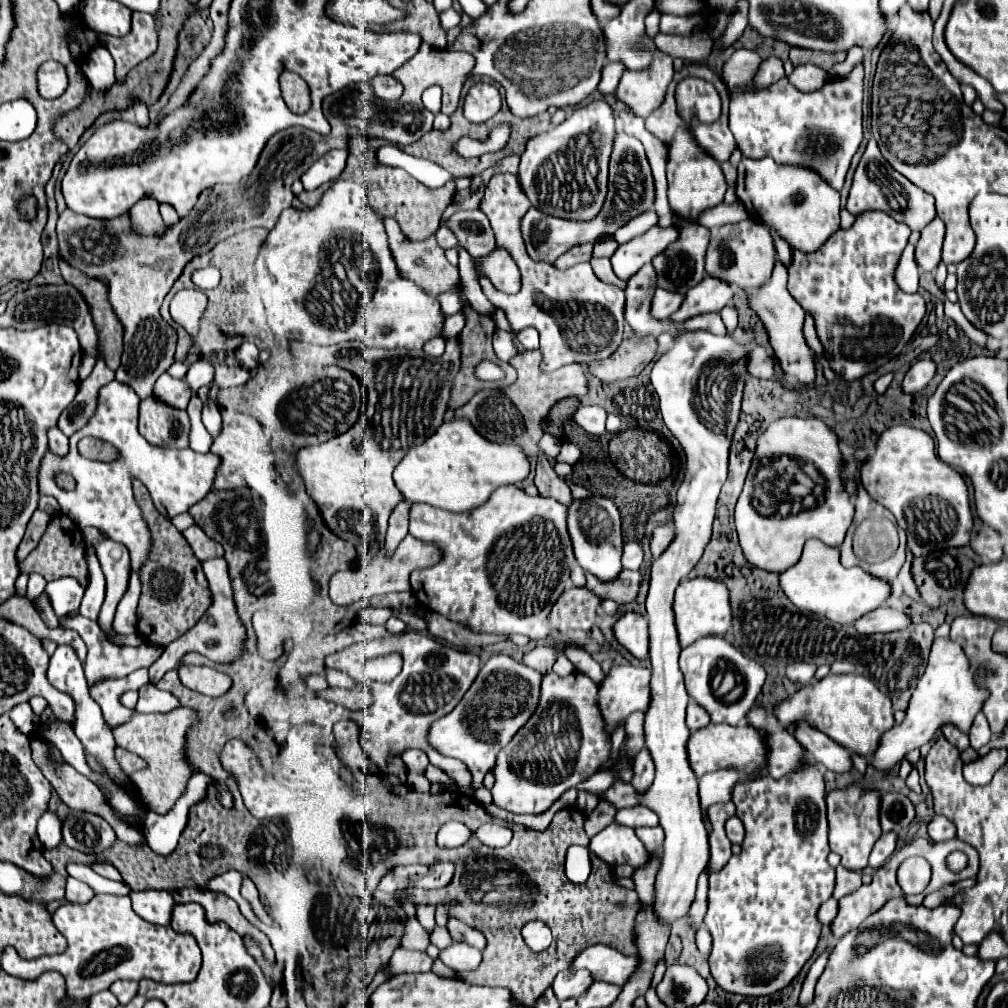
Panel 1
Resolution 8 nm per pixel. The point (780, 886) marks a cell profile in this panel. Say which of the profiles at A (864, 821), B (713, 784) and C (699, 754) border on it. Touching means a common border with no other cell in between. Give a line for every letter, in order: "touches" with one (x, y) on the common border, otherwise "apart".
A: touches (827, 822)
B: touches (733, 788)
C: touches (754, 776)

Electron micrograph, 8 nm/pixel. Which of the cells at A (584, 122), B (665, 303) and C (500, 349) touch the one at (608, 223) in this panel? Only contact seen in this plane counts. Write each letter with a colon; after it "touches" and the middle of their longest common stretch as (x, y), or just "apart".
A: touches (604, 198)
B: apart
C: apart

